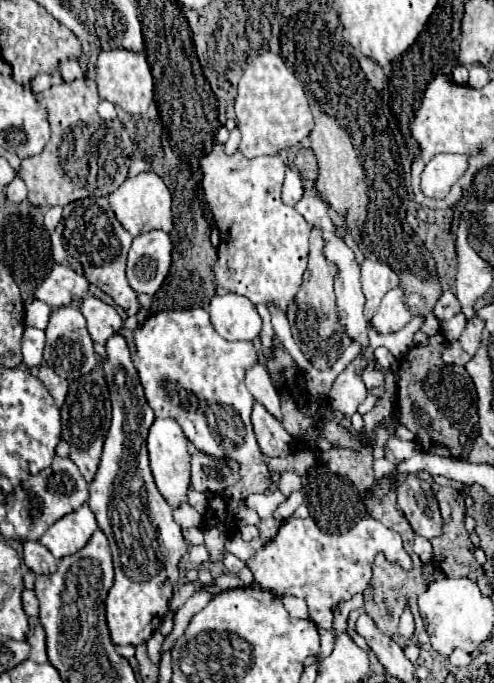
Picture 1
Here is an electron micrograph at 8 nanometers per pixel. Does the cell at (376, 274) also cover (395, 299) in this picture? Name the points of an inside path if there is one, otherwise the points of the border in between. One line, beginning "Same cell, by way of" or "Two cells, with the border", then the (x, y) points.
Two cells, with the border (372, 327), (373, 316), (375, 316), (375, 314), (378, 312), (383, 296), (385, 296), (385, 294), (389, 290), (392, 290), (393, 288), (400, 286)

